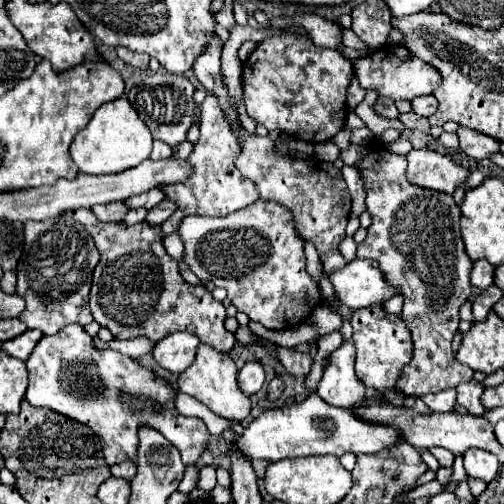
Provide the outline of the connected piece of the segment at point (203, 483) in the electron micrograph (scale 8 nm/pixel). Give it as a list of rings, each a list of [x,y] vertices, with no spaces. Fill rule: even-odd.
[[[206,465],[200,469],[200,479],[198,479],[198,489],[210,493],[216,487],[216,467]]]

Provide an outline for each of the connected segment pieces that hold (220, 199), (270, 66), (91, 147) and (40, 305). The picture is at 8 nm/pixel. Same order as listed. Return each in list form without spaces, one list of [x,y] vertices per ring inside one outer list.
[[[208,93],[202,107],[200,107],[200,111],[202,111],[200,139],[194,145],[192,155],[188,157],[188,163],[190,163],[190,169],[192,169],[190,177],[186,181],[170,183],[170,185],[160,187],[164,191],[164,195],[166,195],[166,199],[174,201],[178,205],[176,211],[160,225],[164,237],[174,233],[176,225],[186,215],[226,217],[228,213],[240,211],[240,209],[252,205],[258,199],[256,185],[250,179],[246,179],[244,175],[240,175],[240,171],[234,167],[234,159],[240,153],[240,145],[238,145],[234,133],[230,131],[228,123],[224,123],[224,115],[220,115],[220,109],[216,107],[216,97]]]
[[[282,31],[268,35],[242,65],[244,103],[248,115],[268,131],[282,131],[296,139],[328,141],[346,123],[346,91],[354,77],[352,63],[336,49],[320,49],[308,37]]]
[[[126,97],[114,99],[96,109],[90,123],[76,133],[70,145],[70,155],[78,165],[78,169],[82,173],[92,173],[92,175],[120,173],[132,169],[140,165],[144,159],[148,159],[150,151],[152,151],[152,135]]]
[[[62,215],[40,223],[24,223],[24,251],[18,263],[16,293],[24,297],[26,311],[20,315],[20,321],[24,321],[28,329],[40,329],[44,335],[54,335],[70,323],[92,323],[88,293],[98,261],[100,253],[92,235],[72,217]]]

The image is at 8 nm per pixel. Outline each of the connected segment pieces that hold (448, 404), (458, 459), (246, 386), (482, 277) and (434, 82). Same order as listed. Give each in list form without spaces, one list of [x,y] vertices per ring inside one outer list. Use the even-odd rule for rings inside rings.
[[[444,389],[444,391],[434,393],[434,395],[424,395],[422,401],[436,413],[452,411],[452,407],[456,405],[456,389]]]
[[[455,456],[454,457],[452,469],[453,469],[453,474],[452,474],[453,476],[451,477],[449,484],[451,484],[453,482],[467,481],[468,476],[467,476],[467,473],[463,467],[462,456]]]
[[[250,361],[238,371],[238,387],[244,395],[260,391],[262,385],[264,385],[264,369],[258,361]]]
[[[478,259],[474,261],[474,267],[472,267],[472,273],[470,273],[470,283],[478,289],[486,289],[494,283],[494,267],[492,263],[484,261],[484,259]]]
[[[384,47],[376,49],[372,55],[362,57],[354,63],[356,77],[362,85],[362,89],[374,89],[378,95],[388,97],[392,101],[398,99],[414,99],[420,95],[430,95],[440,85],[440,73],[424,63],[422,59],[416,59],[410,55],[406,47]]]

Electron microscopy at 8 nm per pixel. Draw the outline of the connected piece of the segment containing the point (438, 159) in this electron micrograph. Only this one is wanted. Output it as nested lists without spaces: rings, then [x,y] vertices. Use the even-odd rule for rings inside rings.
[[[412,149],[406,155],[406,177],[412,185],[452,193],[468,175],[468,169],[456,165],[450,157],[428,149]]]

